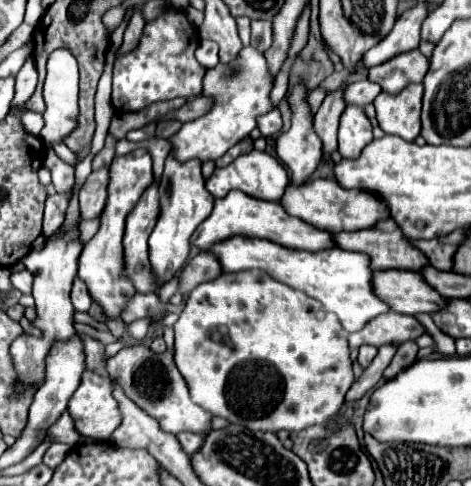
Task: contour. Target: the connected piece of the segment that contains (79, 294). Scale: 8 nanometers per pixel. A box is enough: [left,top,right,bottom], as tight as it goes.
[71,278,91,312]

